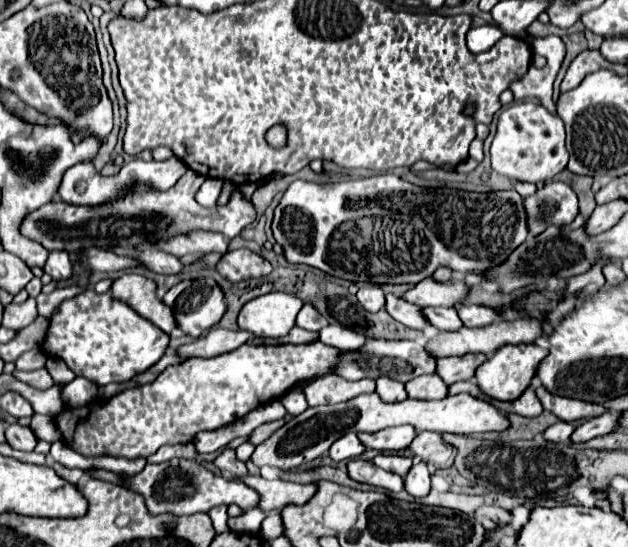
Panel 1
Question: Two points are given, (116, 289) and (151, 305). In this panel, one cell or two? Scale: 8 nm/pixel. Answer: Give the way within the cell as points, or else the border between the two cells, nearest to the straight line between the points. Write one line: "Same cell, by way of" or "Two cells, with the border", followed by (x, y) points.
Same cell, by way of (134, 288)

